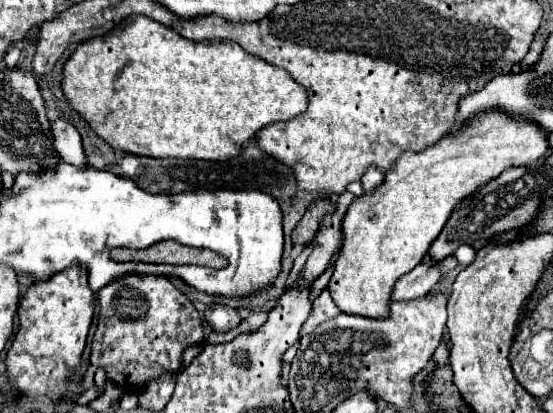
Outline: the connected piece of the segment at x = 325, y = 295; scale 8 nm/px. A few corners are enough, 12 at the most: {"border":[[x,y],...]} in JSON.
{"border":[[324,289],[312,305],[302,335],[312,333],[320,323],[338,317],[330,291]]}

